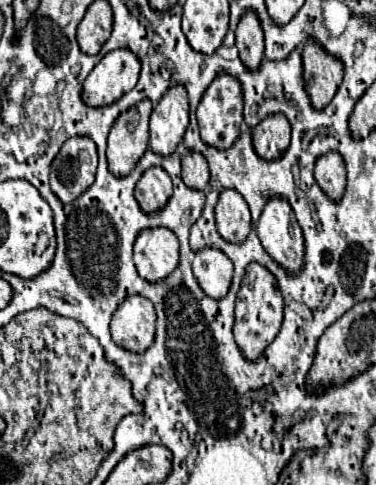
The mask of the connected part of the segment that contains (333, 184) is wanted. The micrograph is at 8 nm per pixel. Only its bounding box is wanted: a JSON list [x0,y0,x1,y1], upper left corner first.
[314,152,346,200]

